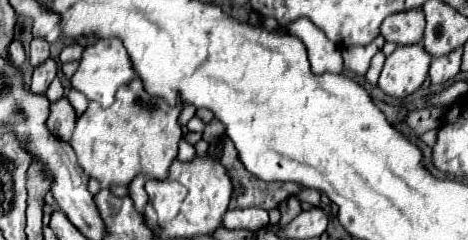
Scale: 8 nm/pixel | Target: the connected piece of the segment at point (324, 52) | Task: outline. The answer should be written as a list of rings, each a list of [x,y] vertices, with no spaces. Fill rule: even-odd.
[[[308,18],[286,26],[286,32],[298,36],[304,42],[312,72],[342,72],[342,52]]]

